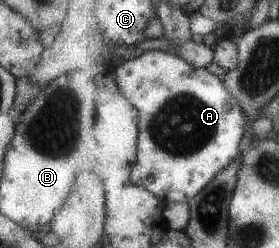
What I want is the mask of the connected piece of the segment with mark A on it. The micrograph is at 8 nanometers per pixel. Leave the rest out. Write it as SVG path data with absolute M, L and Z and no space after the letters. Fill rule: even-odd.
M161 50L145 51L115 71L123 94L139 111L139 147L131 181L156 194L165 204L192 201L223 169L239 159L248 135L249 117L224 82L207 67L197 68L184 58Z

